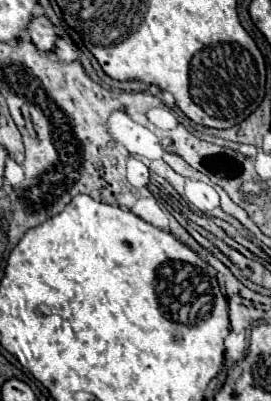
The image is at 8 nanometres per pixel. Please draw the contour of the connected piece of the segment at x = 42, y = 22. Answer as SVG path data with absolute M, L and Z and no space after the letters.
M45 16L33 18L33 20L29 22L29 26L27 26L27 32L29 32L33 44L35 44L39 50L49 52L49 50L55 48L55 38L57 38L57 34L55 34L53 24L51 24Z

